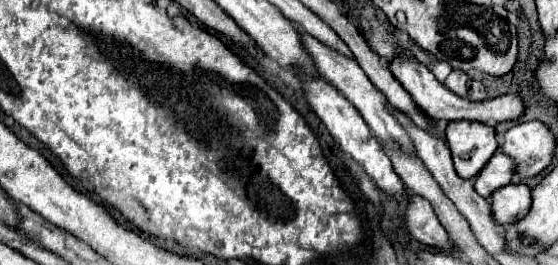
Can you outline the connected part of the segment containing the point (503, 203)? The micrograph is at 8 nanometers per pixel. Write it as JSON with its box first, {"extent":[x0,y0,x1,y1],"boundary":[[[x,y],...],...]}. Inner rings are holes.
{"extent":[491,184,531,226],"boundary":[[[509,184],[501,190],[495,190],[491,196],[493,218],[497,218],[497,222],[503,226],[519,220],[531,206],[529,192],[531,190],[525,184]]]}

